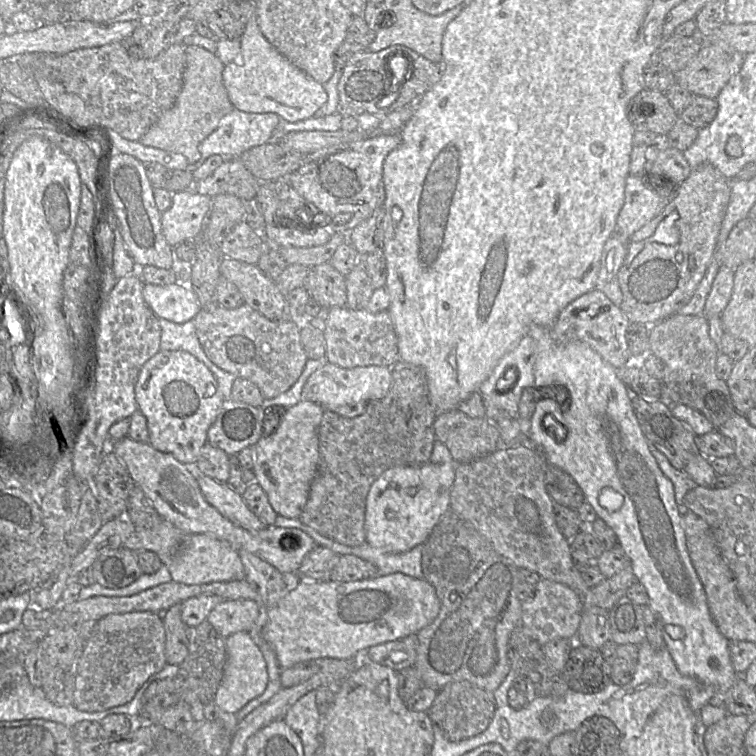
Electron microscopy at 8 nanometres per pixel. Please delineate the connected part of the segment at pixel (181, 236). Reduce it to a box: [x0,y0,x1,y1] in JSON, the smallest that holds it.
[161,188,212,247]

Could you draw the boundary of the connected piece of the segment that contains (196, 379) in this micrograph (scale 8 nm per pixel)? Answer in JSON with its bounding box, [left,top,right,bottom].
[135,350,224,464]

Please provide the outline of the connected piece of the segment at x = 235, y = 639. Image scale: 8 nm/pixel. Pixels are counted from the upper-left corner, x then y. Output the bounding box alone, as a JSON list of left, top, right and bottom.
[214,632,268,714]

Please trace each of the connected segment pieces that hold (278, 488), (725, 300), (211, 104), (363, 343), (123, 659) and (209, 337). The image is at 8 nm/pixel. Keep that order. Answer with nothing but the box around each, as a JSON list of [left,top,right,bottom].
[[253,399,324,518],[703,265,734,319],[140,45,234,163],[323,306,399,368],[72,611,166,712],[194,302,308,399]]

